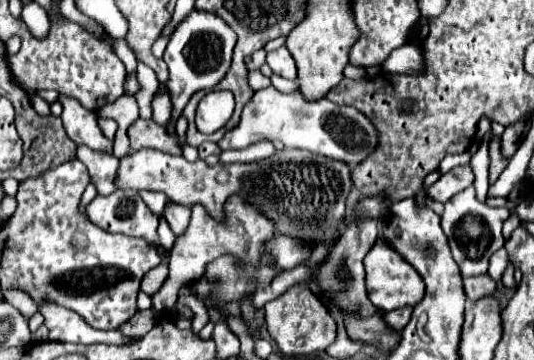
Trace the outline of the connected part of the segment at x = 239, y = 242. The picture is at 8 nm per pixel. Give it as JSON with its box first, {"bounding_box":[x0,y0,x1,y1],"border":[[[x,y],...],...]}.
{"bounding_box":[151,194,275,312],"border":[[[233,194],[227,198],[225,206],[225,220],[217,222],[211,218],[203,206],[193,206],[191,208],[191,224],[185,232],[185,236],[177,238],[173,250],[171,250],[171,262],[169,262],[169,276],[163,282],[161,290],[151,296],[153,308],[157,312],[169,312],[177,300],[177,292],[181,286],[185,286],[185,280],[197,280],[197,276],[203,276],[203,268],[221,256],[223,252],[231,252],[235,256],[241,256],[241,260],[255,260],[259,256],[259,244],[267,240],[267,236],[275,234],[275,222],[269,220],[259,208],[243,200],[239,194]]]}

